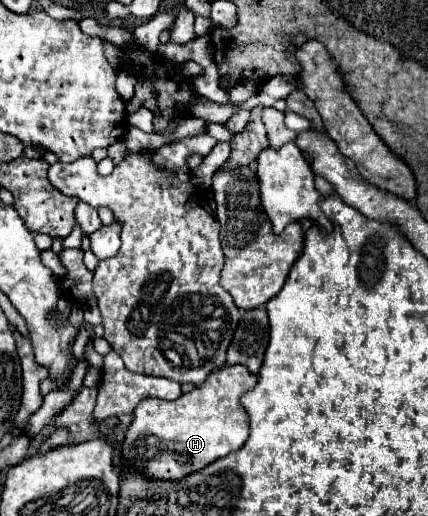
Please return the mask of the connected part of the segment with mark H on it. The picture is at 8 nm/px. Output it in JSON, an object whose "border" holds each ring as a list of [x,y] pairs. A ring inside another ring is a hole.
{"border":[[[226,365],[214,373],[196,389],[180,395],[176,401],[144,399],[134,409],[134,421],[128,427],[126,441],[122,445],[122,457],[136,469],[154,479],[180,479],[210,465],[214,459],[226,457],[238,451],[248,439],[248,415],[240,405],[240,395],[256,385],[258,377],[246,369],[246,365]]]}

